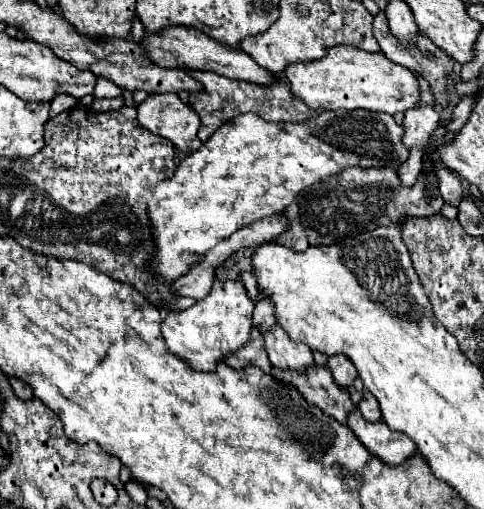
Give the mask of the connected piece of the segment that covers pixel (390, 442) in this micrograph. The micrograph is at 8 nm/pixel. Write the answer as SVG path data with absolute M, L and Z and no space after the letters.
M358 409L348 415L348 427L372 455L388 465L404 463L412 453L416 453L416 445L412 443L412 439L392 431L384 421L366 421Z

